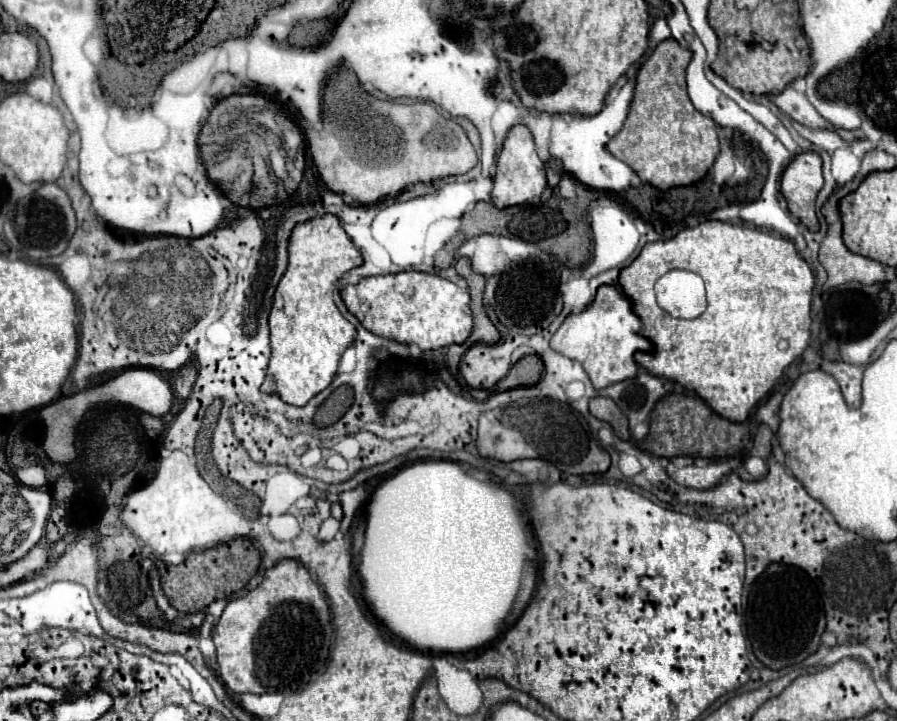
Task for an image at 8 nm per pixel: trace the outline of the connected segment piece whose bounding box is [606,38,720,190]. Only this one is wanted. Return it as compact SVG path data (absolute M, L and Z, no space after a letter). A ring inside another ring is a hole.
M674 38L660 42L638 70L624 128L606 144L610 154L626 162L642 182L658 190L702 180L720 152L714 120L702 116L686 94L686 68L690 60L692 52L682 48Z

